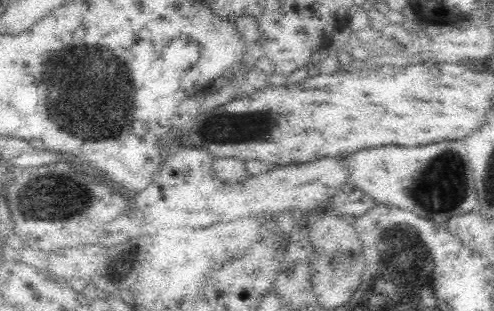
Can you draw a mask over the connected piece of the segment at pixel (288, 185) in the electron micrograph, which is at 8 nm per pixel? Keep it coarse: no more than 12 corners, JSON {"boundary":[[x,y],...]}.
{"boundary":[[177,149],[127,212],[147,232],[203,232],[272,215],[298,223],[327,209],[343,158],[213,171]]}

